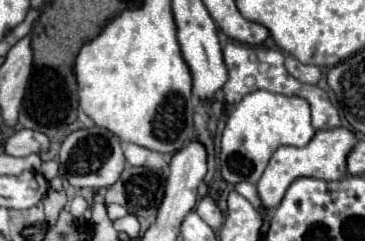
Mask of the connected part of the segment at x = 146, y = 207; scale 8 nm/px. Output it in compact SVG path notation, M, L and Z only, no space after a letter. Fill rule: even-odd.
M126 167L122 177L108 187L106 205L118 203L136 217L154 219L164 199L166 177L148 167Z

